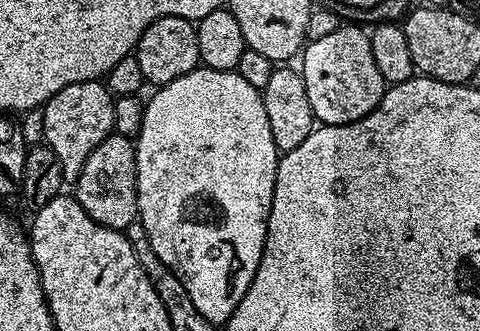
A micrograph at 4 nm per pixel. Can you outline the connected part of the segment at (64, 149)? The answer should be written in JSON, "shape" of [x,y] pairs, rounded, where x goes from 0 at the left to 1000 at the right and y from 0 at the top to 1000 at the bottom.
{"shape":[[[215,242],[146,251],[146,263],[129,263],[121,287],[102,299],[90,329],[90,435],[104,441],[113,468],[121,468],[135,550],[156,550],[179,480],[188,480],[188,456],[196,456],[196,444],[204,444],[204,432],[213,432],[213,420],[221,420],[238,396],[238,284]]]}

